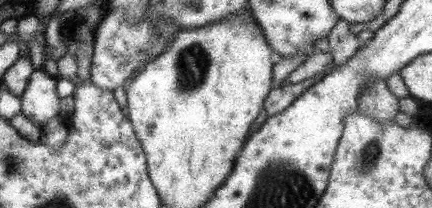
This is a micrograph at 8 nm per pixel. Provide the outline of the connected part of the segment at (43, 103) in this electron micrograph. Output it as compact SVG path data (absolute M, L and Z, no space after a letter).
M35 70L28 82L27 89L22 94L21 112L35 125L44 128L51 119L59 116L60 99L59 93L56 93L56 81L50 77L50 74L44 70Z

